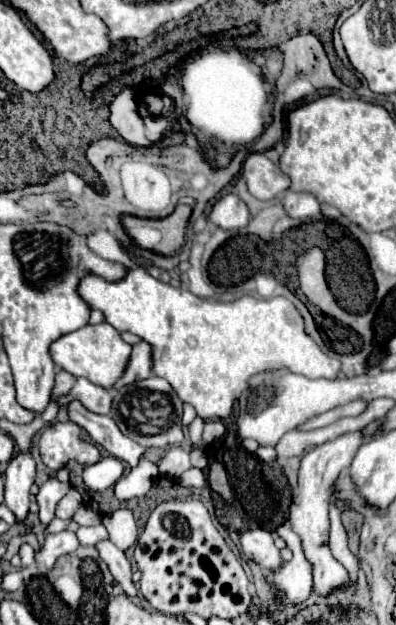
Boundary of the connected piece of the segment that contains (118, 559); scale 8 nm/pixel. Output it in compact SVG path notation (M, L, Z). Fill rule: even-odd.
M101 541L97 543L97 551L101 555L101 559L109 565L111 575L115 577L115 583L123 589L123 593L127 597L137 597L137 587L131 581L131 565L125 557L123 551L119 551L111 541Z

